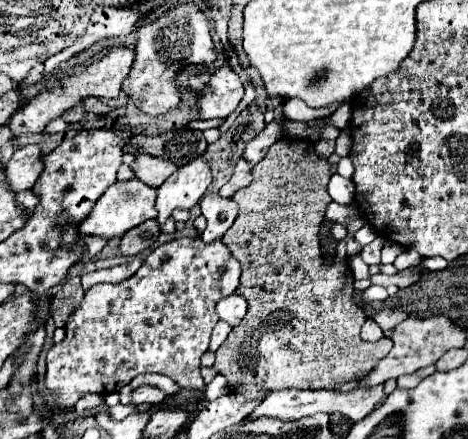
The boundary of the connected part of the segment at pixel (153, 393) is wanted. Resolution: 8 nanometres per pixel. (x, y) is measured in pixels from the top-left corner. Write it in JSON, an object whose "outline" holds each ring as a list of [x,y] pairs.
{"outline":[[[141,386],[133,392],[133,402],[135,404],[151,404],[151,406],[159,406],[163,404],[167,398],[167,394],[155,386]]]}

